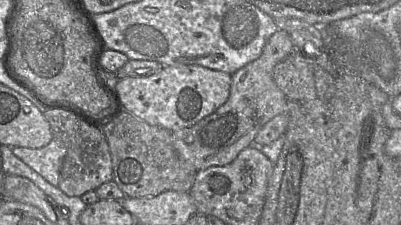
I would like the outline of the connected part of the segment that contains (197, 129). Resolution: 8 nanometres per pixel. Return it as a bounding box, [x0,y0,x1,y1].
[172,29,295,170]

